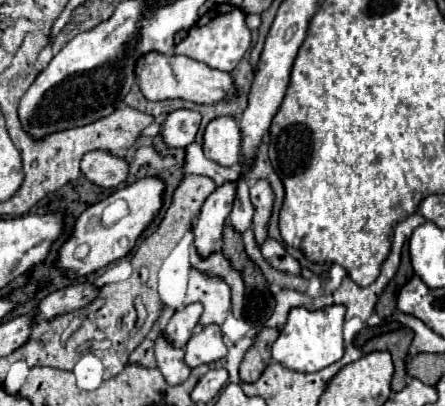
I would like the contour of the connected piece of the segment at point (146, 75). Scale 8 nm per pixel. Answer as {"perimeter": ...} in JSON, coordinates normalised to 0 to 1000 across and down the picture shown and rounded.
{"perimeter":[[[335,128],[308,148],[308,163],[299,167],[317,232],[339,246],[339,251],[362,251],[362,246],[384,246],[384,241],[407,241],[443,256],[483,256],[501,241],[510,241],[519,227],[528,227],[524,197],[510,177],[479,172],[443,148],[429,148],[420,138],[398,138],[398,133],[353,133]]]}

